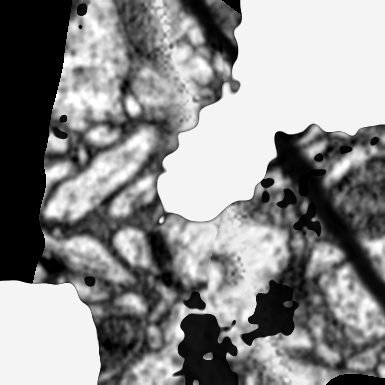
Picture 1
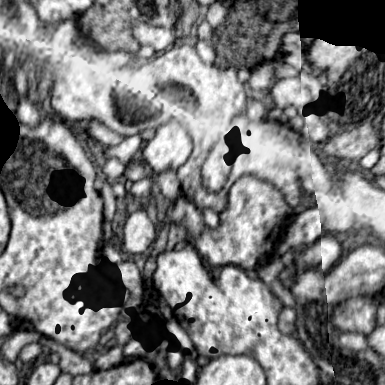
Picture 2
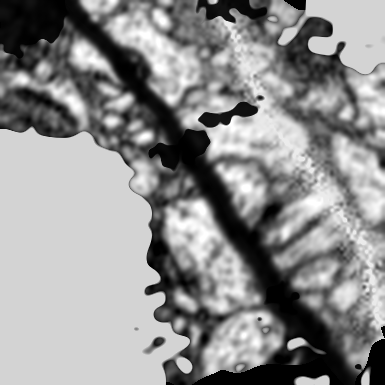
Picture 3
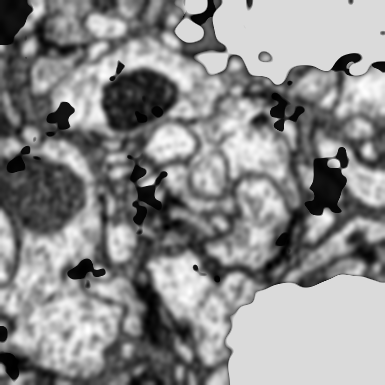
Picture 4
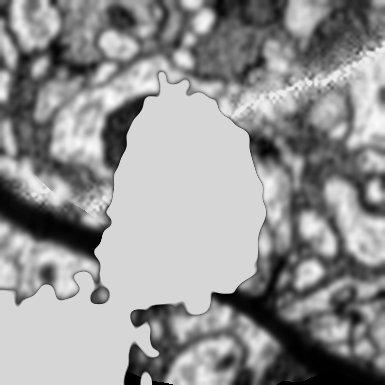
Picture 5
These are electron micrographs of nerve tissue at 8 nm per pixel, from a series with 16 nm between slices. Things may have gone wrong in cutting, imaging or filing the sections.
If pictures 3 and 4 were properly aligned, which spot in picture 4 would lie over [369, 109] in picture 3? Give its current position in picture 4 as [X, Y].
[353, 90]

